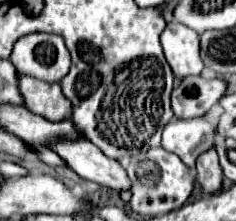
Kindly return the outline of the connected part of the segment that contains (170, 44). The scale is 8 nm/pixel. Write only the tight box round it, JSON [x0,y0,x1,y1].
[160,21,204,79]

